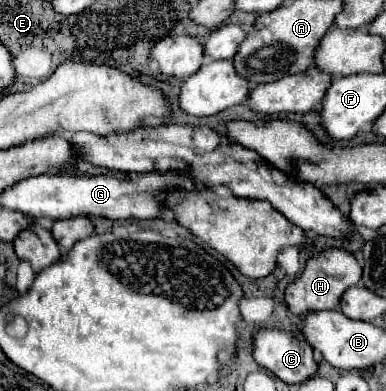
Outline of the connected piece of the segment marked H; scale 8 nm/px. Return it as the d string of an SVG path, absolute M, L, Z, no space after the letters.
M328 248L320 254L314 254L306 262L302 274L286 286L284 300L294 316L306 314L310 310L334 310L338 306L344 290L350 286L356 286L360 282L360 276L362 276L362 268L348 250Z

